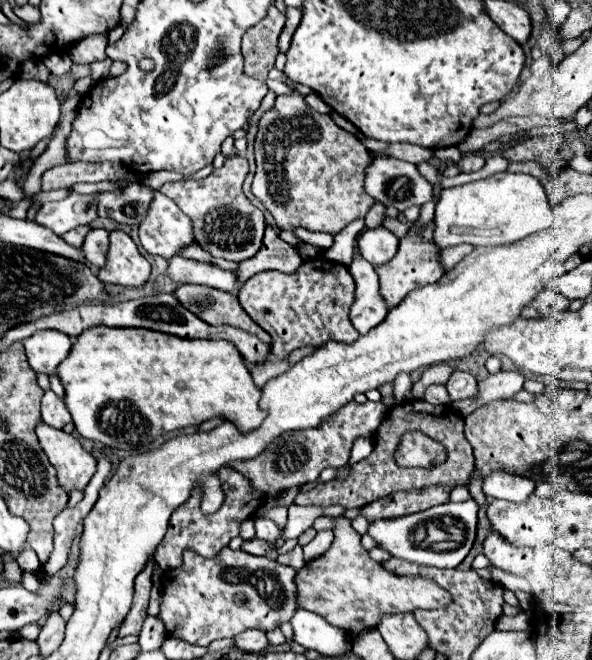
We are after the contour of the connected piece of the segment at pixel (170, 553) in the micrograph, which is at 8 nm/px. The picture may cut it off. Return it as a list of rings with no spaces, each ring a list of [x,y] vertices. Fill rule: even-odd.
[[[220,468],[218,472],[218,478],[220,478],[220,486],[224,488],[224,504],[220,506],[220,510],[216,510],[214,514],[204,514],[200,510],[200,494],[192,494],[184,506],[176,508],[174,514],[170,516],[170,524],[168,524],[168,532],[166,536],[162,538],[156,554],[154,554],[154,560],[164,568],[164,570],[172,570],[172,568],[178,568],[182,564],[182,554],[186,548],[192,548],[196,550],[200,556],[204,558],[214,558],[224,546],[228,546],[228,542],[238,536],[238,530],[240,530],[240,524],[250,518],[258,508],[260,504],[266,502],[266,496],[252,490],[250,482],[238,474],[236,470],[232,468]]]

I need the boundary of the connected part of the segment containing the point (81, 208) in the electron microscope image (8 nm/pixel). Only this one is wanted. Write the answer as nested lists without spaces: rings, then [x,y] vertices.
[[[72,190],[64,200],[44,204],[38,212],[38,222],[54,230],[58,236],[62,236],[64,232],[76,226],[92,224],[98,218],[96,204],[98,204],[96,196],[78,194]]]

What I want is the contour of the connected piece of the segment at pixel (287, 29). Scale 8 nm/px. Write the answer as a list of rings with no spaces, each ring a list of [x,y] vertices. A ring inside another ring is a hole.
[[[288,8],[286,10],[286,26],[284,26],[282,34],[280,34],[280,52],[284,52],[284,54],[288,52],[290,40],[294,36],[300,20],[302,20],[302,10],[298,10],[298,8]]]

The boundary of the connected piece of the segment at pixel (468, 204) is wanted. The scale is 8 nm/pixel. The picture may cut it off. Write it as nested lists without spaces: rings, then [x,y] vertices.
[[[500,172],[486,180],[442,190],[436,202],[434,220],[434,240],[440,248],[464,242],[472,246],[500,246],[518,242],[534,232],[550,228],[554,222],[554,212],[540,180],[528,174]]]

